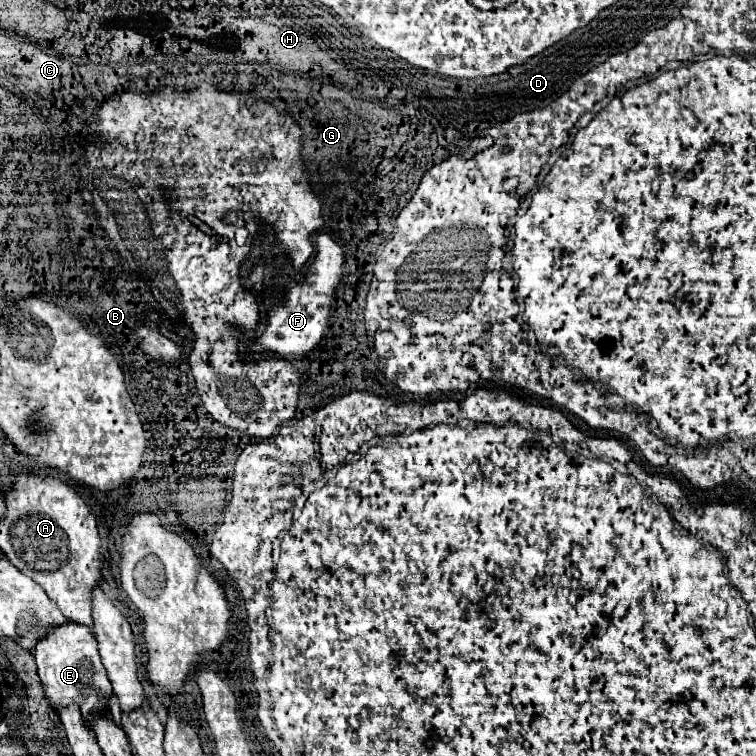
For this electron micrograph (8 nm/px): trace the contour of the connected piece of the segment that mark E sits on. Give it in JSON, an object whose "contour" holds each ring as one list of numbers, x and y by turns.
{"contour":[[66,621,62,625,56,625,54,629,48,629,48,633,36,643,34,657,46,699,52,707,70,705,72,701,76,701,80,703,84,719,90,713,98,713,104,709,104,705,90,705,90,703,108,703,112,685,100,661,96,649,96,637,86,625,76,621]]}

